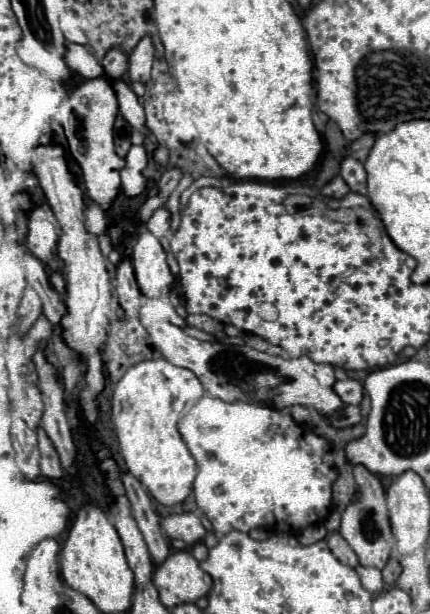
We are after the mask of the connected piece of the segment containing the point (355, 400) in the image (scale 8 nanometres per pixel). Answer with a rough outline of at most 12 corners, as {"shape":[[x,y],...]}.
{"shape":[[355,379],[335,383],[335,393],[347,405],[359,405],[363,383]]}

